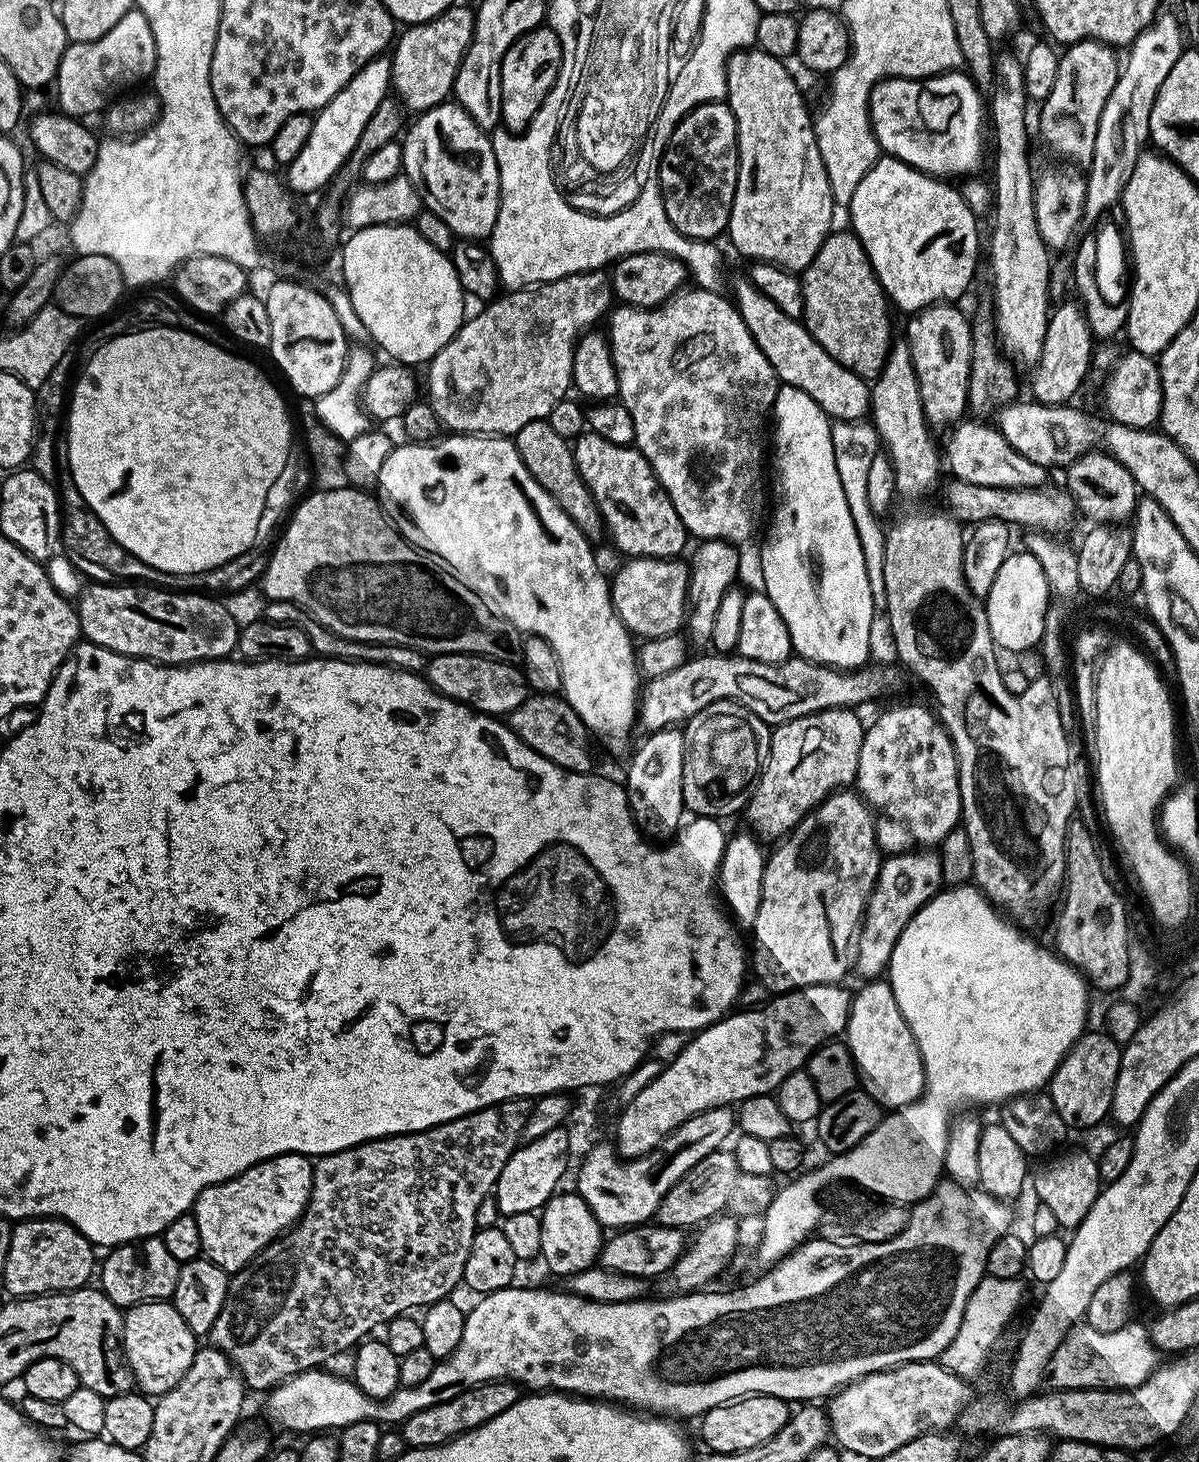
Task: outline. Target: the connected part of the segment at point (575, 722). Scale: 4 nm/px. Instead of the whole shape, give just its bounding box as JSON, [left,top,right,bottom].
[506,694,592,773]

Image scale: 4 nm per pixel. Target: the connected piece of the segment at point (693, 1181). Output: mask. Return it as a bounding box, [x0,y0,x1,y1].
[655,1150,741,1228]

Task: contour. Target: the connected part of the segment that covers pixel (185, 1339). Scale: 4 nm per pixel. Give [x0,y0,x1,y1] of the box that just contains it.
[122,1300,198,1398]

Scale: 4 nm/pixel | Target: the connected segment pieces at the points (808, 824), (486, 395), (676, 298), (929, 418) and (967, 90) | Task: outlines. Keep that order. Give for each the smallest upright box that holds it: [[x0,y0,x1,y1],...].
[[750,790,882,994],[426,269,614,438],[606,286,778,542],[908,302,972,429],[868,70,986,178]]

